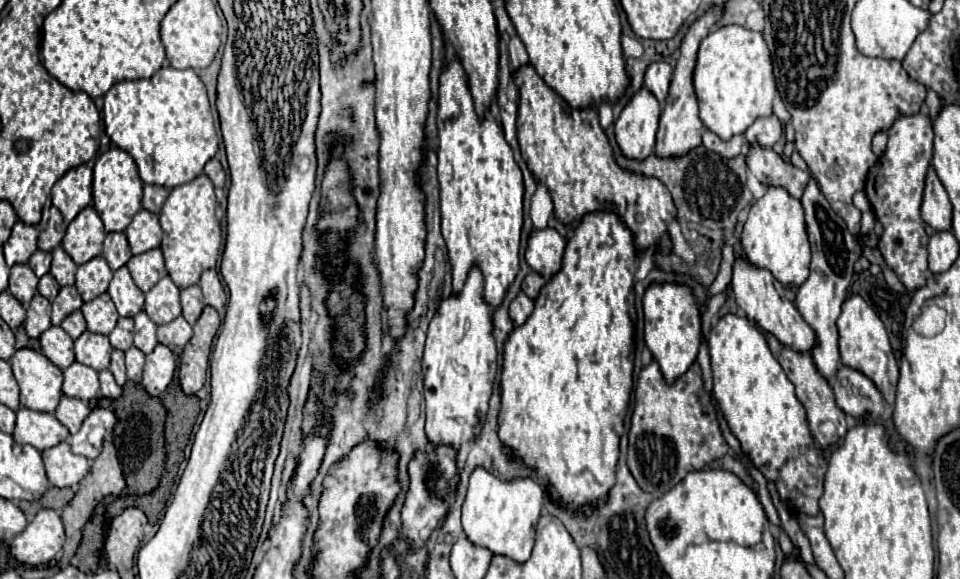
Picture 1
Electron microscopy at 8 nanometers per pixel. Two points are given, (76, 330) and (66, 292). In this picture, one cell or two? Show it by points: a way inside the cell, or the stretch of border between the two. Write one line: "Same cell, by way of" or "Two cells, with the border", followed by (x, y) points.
Two cells, with the border (61, 326), (61, 323), (71, 313), (73, 313), (73, 311), (77, 311), (77, 309), (81, 310)

